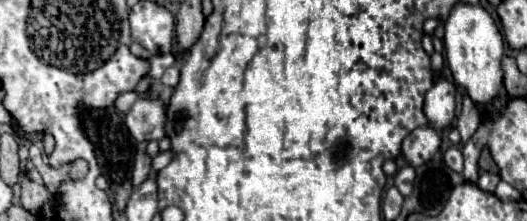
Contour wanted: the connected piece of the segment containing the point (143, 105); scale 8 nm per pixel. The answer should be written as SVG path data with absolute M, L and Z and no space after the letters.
M159 96L137 98L125 116L125 124L137 142L151 142L151 140L159 142L165 136L163 122L165 122L165 104Z

